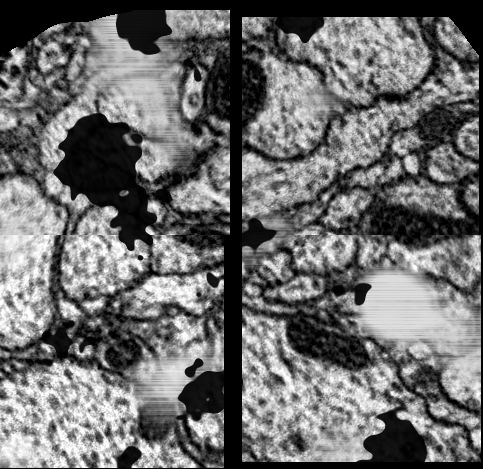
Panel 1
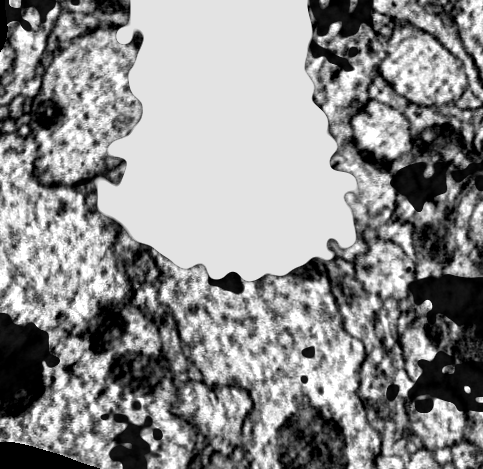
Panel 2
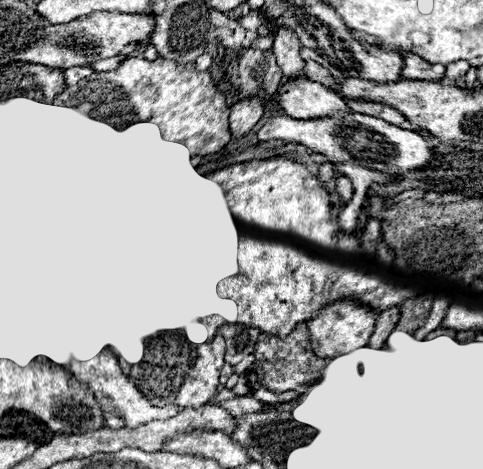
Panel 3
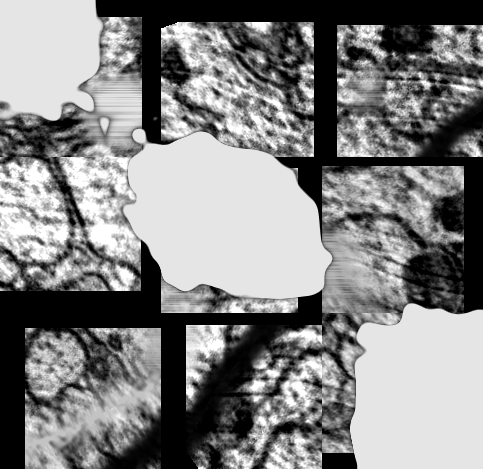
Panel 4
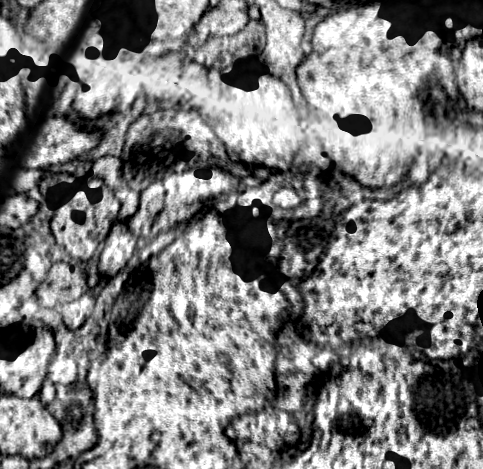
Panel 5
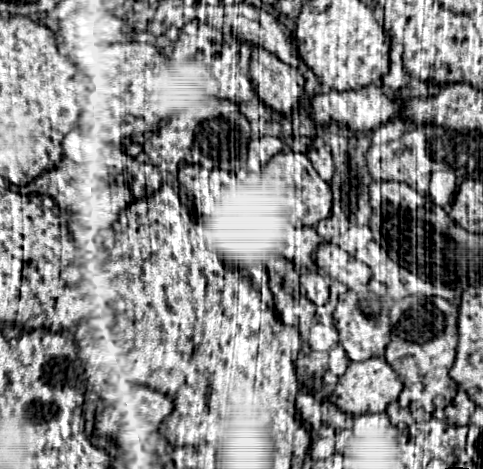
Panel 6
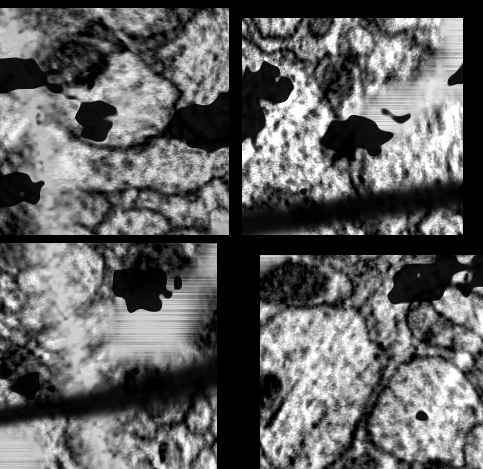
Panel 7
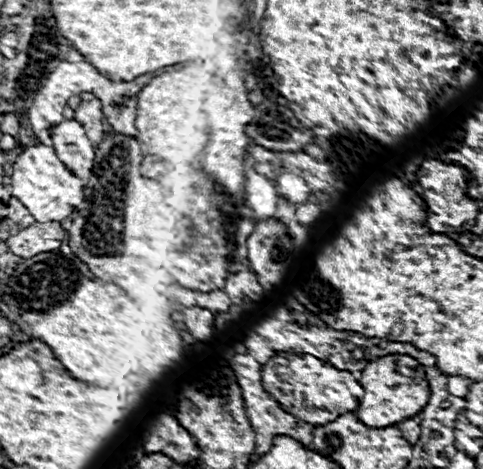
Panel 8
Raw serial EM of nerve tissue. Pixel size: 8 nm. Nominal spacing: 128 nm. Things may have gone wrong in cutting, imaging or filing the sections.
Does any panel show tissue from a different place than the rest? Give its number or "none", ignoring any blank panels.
3

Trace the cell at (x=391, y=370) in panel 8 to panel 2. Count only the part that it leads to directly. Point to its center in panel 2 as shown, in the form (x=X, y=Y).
(x=438, y=416)

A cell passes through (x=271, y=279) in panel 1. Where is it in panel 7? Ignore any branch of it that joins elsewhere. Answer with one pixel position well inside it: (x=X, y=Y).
(x=38, y=316)

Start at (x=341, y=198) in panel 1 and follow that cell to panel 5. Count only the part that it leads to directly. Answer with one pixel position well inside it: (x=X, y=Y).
(x=11, y=212)

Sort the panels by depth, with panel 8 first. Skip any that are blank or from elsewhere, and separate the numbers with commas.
8, 4, 1, 7, 5, 6, 2

